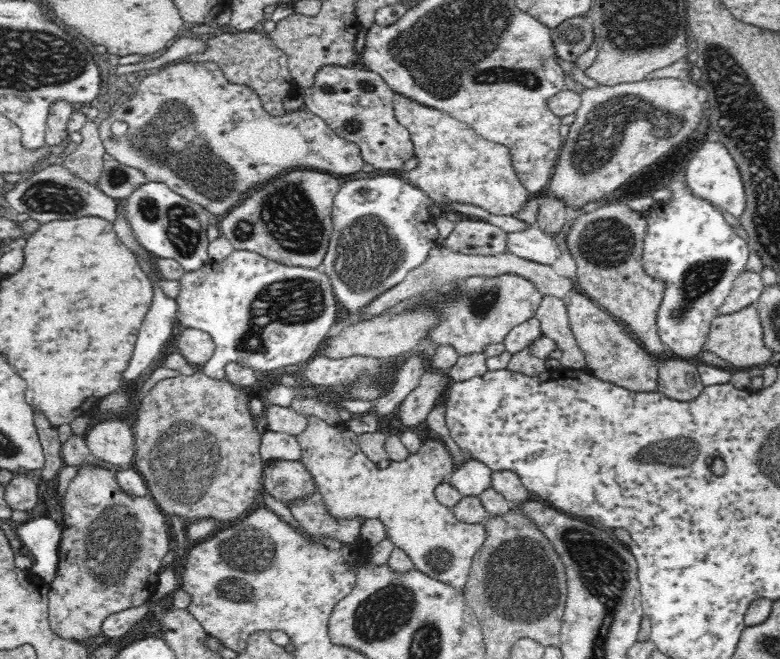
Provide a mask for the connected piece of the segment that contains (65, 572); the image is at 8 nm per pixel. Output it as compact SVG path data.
M99 465L78 469L63 499L63 531L56 578L45 585L49 595L49 625L56 635L78 642L102 635L101 626L107 616L150 602L149 598L158 586L161 561L171 550L168 518L152 497L123 492L114 470Z

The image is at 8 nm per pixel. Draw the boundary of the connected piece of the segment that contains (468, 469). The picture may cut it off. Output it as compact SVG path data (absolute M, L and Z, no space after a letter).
M468 455L465 458L466 464L456 466L456 470L450 474L451 477L448 479L448 482L463 497L480 497L480 494L491 488L492 470L486 464L470 458Z

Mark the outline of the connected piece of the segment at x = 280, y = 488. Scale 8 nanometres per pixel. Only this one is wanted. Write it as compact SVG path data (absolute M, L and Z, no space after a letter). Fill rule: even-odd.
M296 460L268 462L263 468L263 489L286 506L319 492L314 476Z

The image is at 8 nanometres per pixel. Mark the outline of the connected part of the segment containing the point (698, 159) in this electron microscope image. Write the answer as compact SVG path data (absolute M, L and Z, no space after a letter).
M704 142L684 172L686 185L698 197L710 201L734 217L739 218L745 212L746 193L740 178L740 171L738 171L734 157L730 155L730 151L722 142Z

